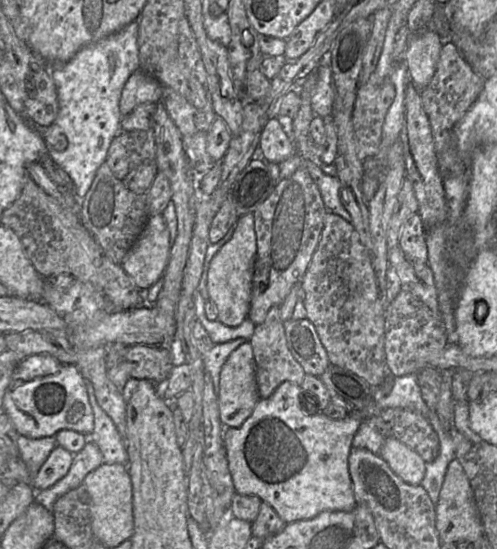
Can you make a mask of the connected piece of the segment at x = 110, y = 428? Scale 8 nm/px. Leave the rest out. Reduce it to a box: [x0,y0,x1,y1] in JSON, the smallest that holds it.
[85,381,128,465]

